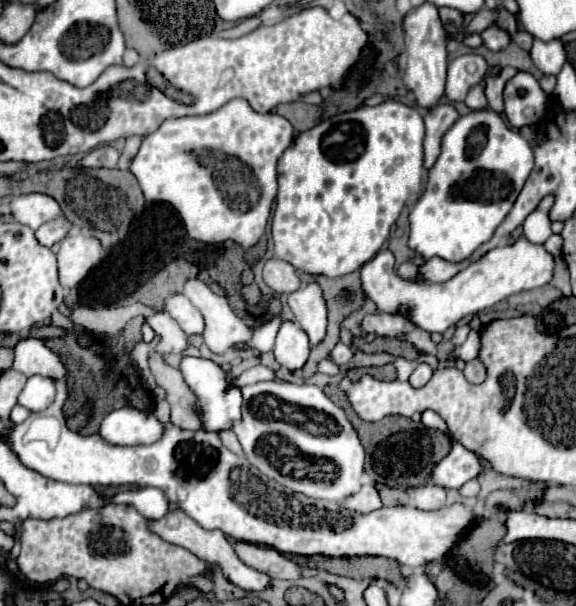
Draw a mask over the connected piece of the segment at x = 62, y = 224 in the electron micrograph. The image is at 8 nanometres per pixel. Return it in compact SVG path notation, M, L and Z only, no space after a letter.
M56 217L48 223L44 223L38 231L36 231L36 239L46 245L46 247L52 247L54 243L60 243L72 229L72 223L66 219L66 217Z

